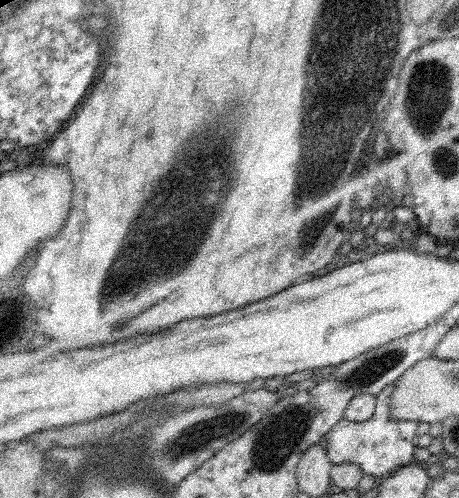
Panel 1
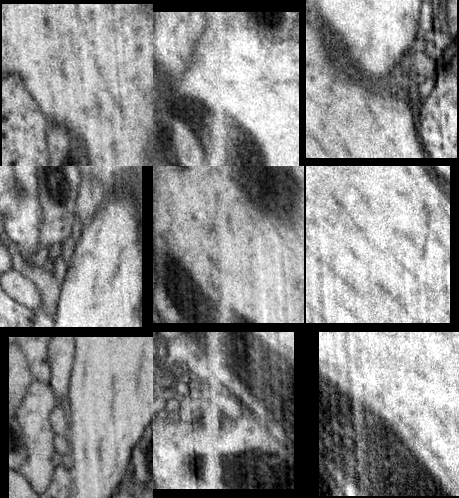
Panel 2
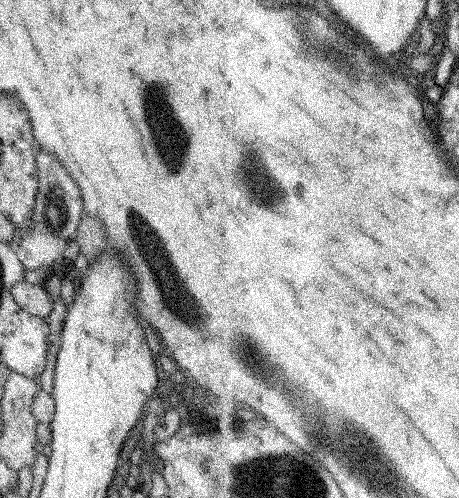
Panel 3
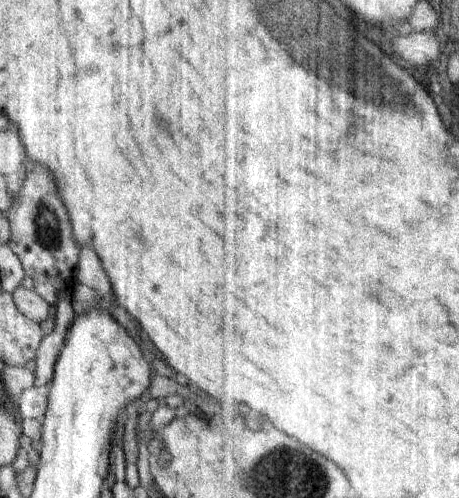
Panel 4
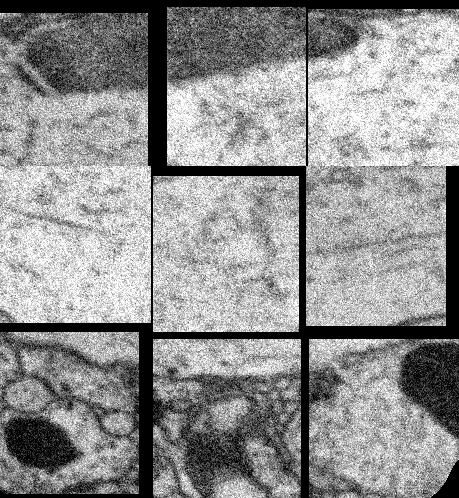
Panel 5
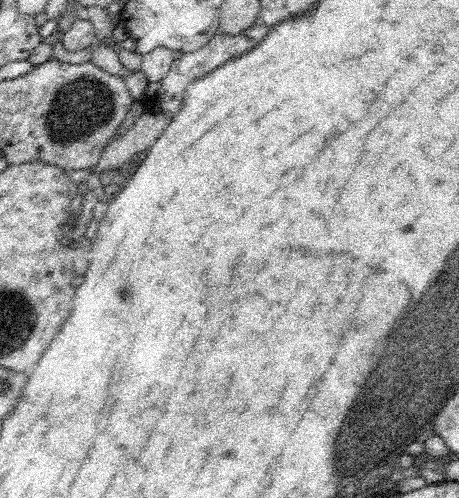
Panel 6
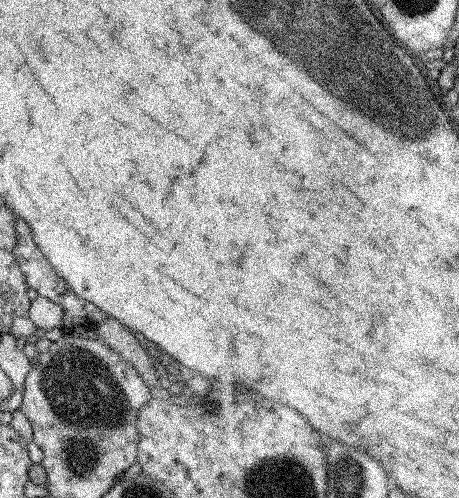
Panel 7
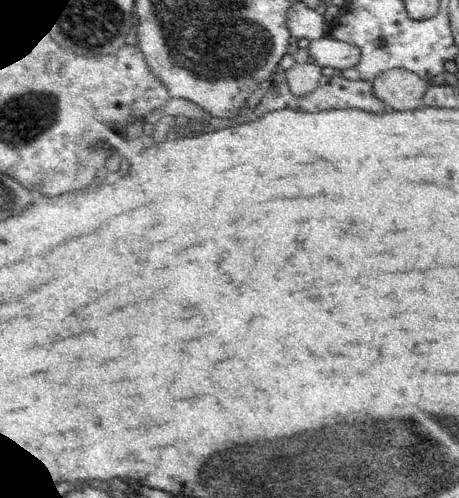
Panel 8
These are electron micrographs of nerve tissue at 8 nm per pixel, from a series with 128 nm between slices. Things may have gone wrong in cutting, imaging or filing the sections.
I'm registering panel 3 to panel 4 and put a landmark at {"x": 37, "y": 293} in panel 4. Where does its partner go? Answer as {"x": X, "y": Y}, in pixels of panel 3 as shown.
{"x": 37, "y": 293}

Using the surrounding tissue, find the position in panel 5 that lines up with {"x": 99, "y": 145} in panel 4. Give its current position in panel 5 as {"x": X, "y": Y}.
{"x": 61, "y": 256}

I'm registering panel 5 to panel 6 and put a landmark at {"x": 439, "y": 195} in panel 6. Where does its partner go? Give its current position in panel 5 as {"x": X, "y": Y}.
{"x": 46, "y": 139}

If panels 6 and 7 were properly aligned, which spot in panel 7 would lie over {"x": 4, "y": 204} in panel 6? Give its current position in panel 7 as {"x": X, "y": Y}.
{"x": 171, "y": 471}

